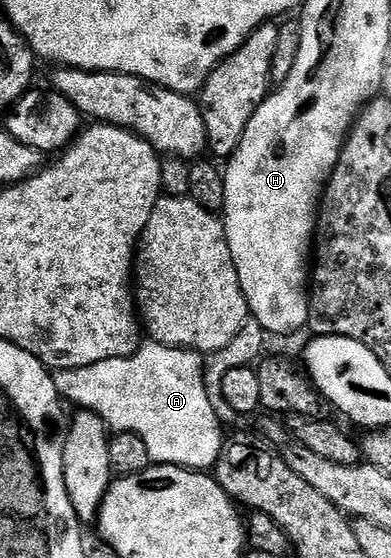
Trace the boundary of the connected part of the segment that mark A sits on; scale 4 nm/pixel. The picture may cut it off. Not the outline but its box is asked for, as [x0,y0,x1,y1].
[53,340,224,472]

